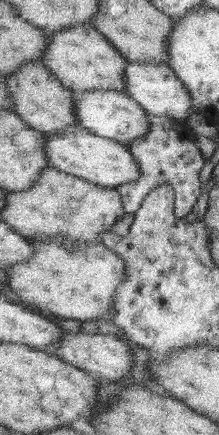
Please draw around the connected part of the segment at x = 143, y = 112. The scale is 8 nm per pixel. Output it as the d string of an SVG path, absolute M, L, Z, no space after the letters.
M91 90L74 92L76 114L83 128L91 130L95 135L116 139L129 145L136 139L142 139L152 130L152 121L148 111L129 93L113 90Z

